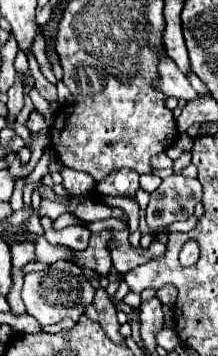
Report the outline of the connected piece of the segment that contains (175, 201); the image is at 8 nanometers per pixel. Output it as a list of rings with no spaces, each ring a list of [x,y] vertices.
[[[172,175],[164,179],[162,185],[152,193],[146,209],[148,229],[154,231],[174,221],[188,219],[190,215],[194,215],[194,207],[200,201],[202,185],[198,179],[188,179],[182,175]]]

